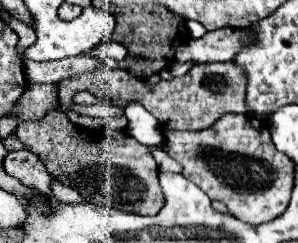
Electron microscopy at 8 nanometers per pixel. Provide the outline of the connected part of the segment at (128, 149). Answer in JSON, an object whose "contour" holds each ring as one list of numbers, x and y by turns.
{"contour":[[62,110,48,112,38,122,22,122,16,128,18,140,34,152,48,172,62,184,76,188,86,200,154,216,164,206,158,184,158,164,148,146,142,146,128,132,76,128]]}

